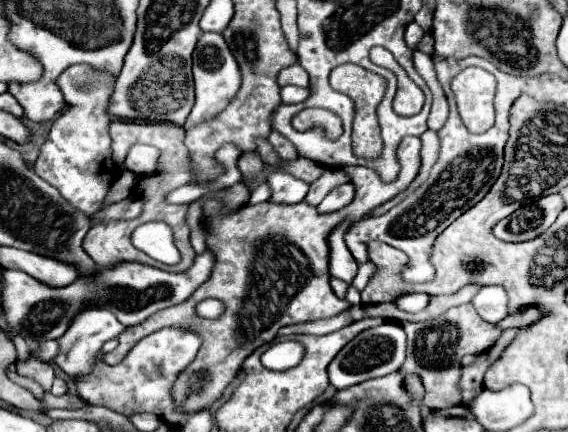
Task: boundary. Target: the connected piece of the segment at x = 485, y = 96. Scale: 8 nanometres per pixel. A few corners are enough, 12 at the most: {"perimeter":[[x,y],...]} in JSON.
{"perimeter":[[466,68],[452,80],[472,132],[494,124],[496,78]]}

